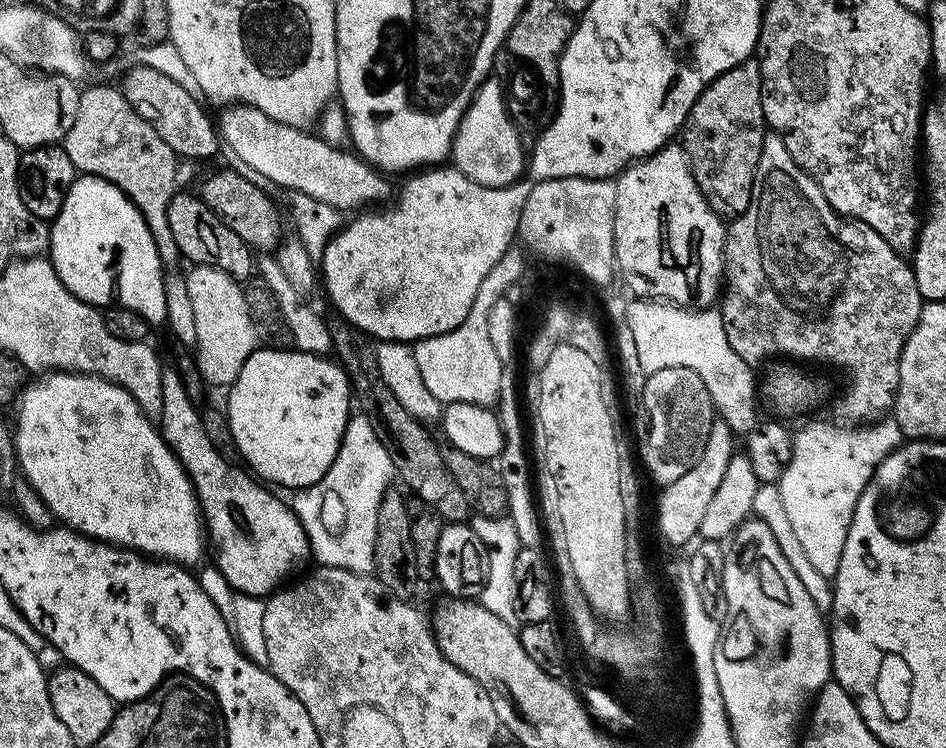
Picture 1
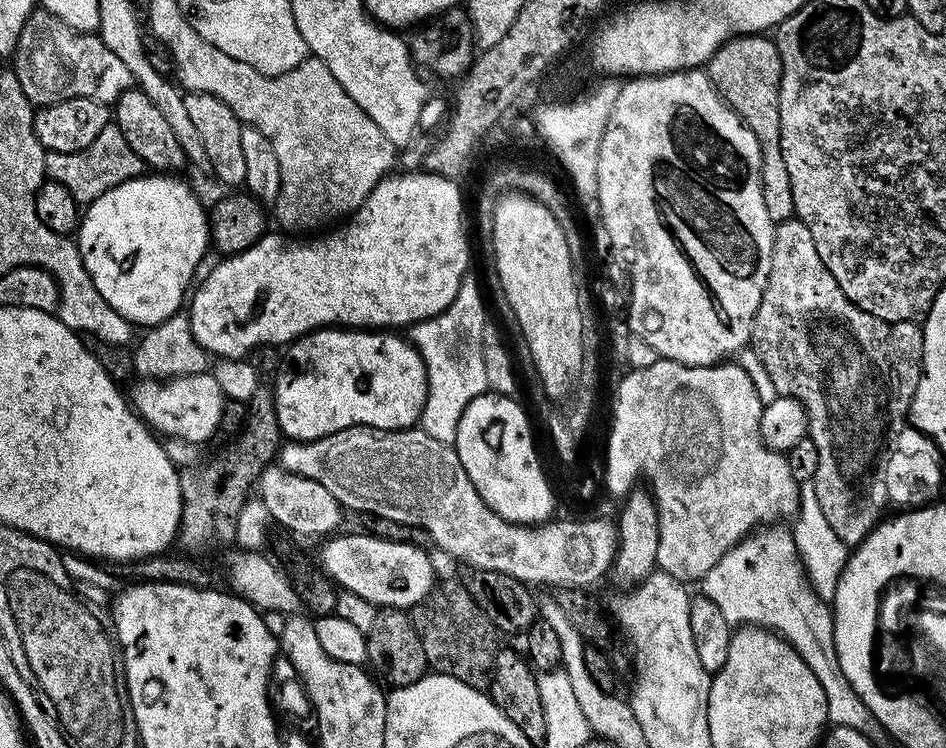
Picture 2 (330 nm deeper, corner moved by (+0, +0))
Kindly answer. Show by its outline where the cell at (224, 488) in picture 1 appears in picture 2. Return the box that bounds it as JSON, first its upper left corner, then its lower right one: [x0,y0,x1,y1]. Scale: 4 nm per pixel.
[78,174,210,326]

